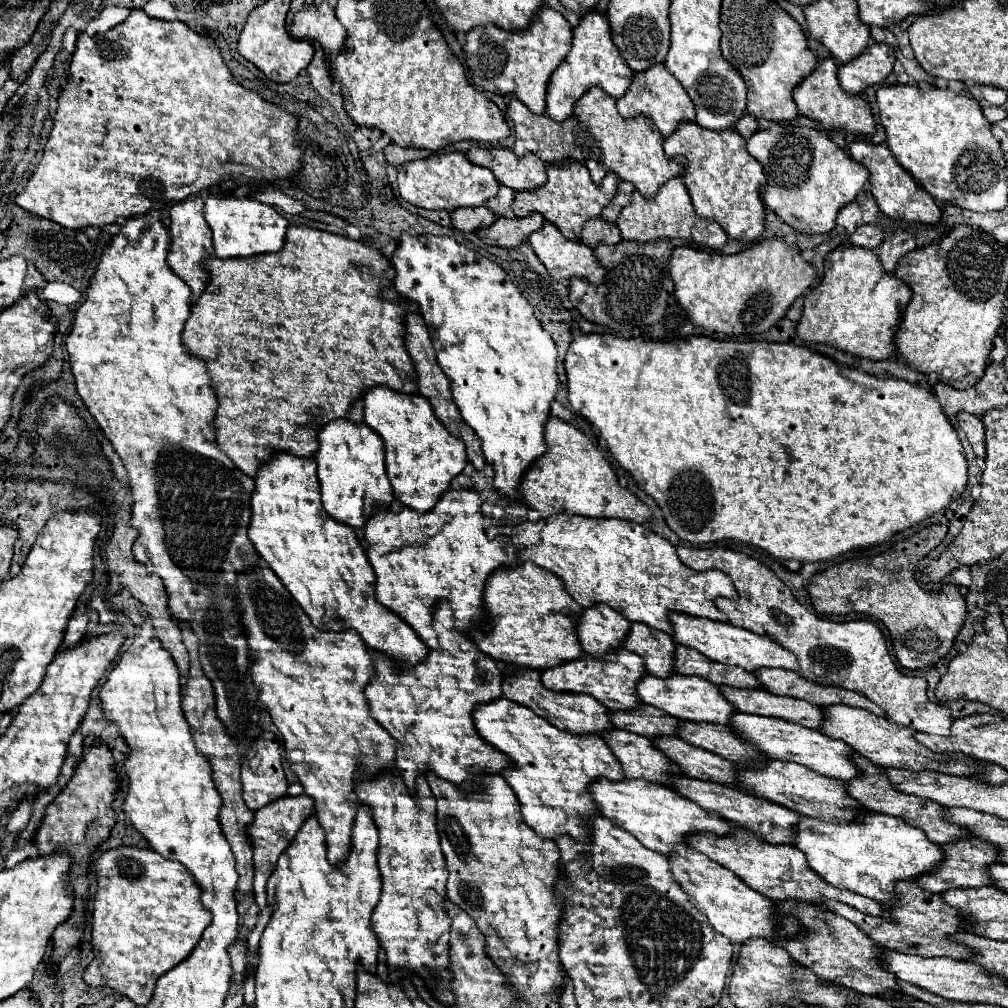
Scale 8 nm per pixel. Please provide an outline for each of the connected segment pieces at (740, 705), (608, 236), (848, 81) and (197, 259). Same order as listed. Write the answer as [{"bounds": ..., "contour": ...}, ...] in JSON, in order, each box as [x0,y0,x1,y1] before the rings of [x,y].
[{"bounds":[719,686,823,728],"contour":[[[719,686],[719,692],[739,712],[757,714],[757,716],[775,716],[781,720],[799,722],[807,728],[819,728],[823,720],[819,706],[791,696],[775,696],[763,688]]]},{"bounds":[581,218,621,248],"contour":[[[595,218],[595,220],[589,220],[583,226],[581,242],[587,244],[589,248],[593,248],[597,244],[619,244],[621,242],[621,234],[619,234],[617,224],[607,224],[605,220]]]},{"bounds":[837,44,895,94],"contour":[[[869,44],[869,48],[851,60],[851,64],[841,64],[837,78],[841,88],[849,94],[861,94],[867,86],[883,84],[893,72],[895,52],[887,44]]]},{"bounds":[167,196,213,304],"contour":[[[191,196],[187,200],[177,202],[171,210],[171,252],[167,256],[167,262],[171,266],[171,270],[187,282],[187,286],[191,288],[191,304],[197,302],[197,298],[203,292],[203,286],[207,282],[207,274],[201,268],[201,262],[209,256],[213,256],[213,242],[211,242],[211,228],[203,218],[203,198],[201,196]]]}]

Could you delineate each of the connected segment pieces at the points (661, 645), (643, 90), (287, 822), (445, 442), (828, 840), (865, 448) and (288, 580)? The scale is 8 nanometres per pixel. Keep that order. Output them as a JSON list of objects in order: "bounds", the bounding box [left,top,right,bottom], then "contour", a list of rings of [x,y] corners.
[{"bounds":[623,622,675,678],"contour":[[[631,622],[623,646],[645,660],[645,668],[649,674],[665,678],[673,672],[675,642],[669,634],[643,622]]]},{"bounds":[617,64,695,138],"contour":[[[663,64],[651,66],[647,72],[637,72],[625,96],[617,102],[617,108],[625,120],[639,116],[651,120],[657,126],[657,130],[663,134],[663,138],[671,136],[683,122],[695,122],[695,106],[691,98],[677,82],[677,78],[667,72]]]},{"bounds":[247,794,313,908],"contour":[[[307,794],[301,796],[283,796],[263,808],[259,808],[255,812],[255,820],[247,826],[247,836],[251,840],[253,846],[253,866],[255,866],[255,902],[259,908],[267,906],[265,900],[265,884],[267,878],[271,876],[271,872],[275,870],[277,858],[279,854],[285,850],[287,844],[291,844],[291,840],[295,838],[297,830],[301,828],[301,824],[313,814],[313,800]]]},{"bounds":[363,386,465,512],"contour":[[[373,386],[363,396],[363,402],[365,424],[385,442],[387,476],[391,480],[395,500],[417,512],[431,510],[439,496],[449,490],[449,482],[465,468],[465,444],[447,432],[433,414],[431,402],[421,394],[405,394],[387,386]]]},{"bounds":[793,812,943,902],"contour":[[[863,812],[861,818],[839,824],[803,818],[793,830],[793,846],[805,854],[811,870],[831,886],[863,894],[877,902],[895,900],[893,886],[897,880],[911,880],[935,868],[943,856],[941,848],[929,842],[921,830],[879,812]]]},{"bounds":[565,334,967,562],"contour":[[[581,334],[573,338],[565,354],[565,370],[571,408],[599,430],[613,458],[635,478],[637,486],[659,504],[667,526],[681,540],[691,544],[731,538],[767,550],[777,562],[825,562],[849,550],[887,542],[895,534],[921,524],[935,512],[941,512],[951,502],[959,500],[967,486],[967,460],[961,440],[933,392],[905,380],[877,378],[861,370],[839,366],[807,346],[779,342],[719,342],[707,336],[691,336],[673,342],[645,342],[643,338],[619,338],[613,334]]]},{"bounds":[249,450,429,664],"contour":[[[279,450],[257,470],[255,490],[251,494],[249,540],[253,542],[257,554],[279,576],[283,586],[291,592],[291,596],[299,602],[299,606],[317,628],[327,628],[333,620],[343,620],[347,628],[355,628],[359,632],[359,636],[371,650],[383,650],[391,658],[405,664],[417,664],[421,658],[427,656],[429,648],[423,644],[423,640],[419,640],[413,628],[405,624],[403,618],[399,618],[393,610],[375,600],[375,574],[365,556],[365,548],[357,538],[355,528],[327,516],[321,504],[317,462],[313,458],[299,458]]]}]

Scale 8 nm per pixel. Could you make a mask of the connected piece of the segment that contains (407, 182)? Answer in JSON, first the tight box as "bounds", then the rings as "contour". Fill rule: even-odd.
{"bounds":[399,152,499,210],"contour":[[[461,152],[451,154],[431,154],[425,160],[407,162],[399,168],[399,194],[413,206],[427,210],[449,210],[463,206],[483,206],[489,198],[495,198],[499,192],[499,184],[491,170],[475,166]]]}

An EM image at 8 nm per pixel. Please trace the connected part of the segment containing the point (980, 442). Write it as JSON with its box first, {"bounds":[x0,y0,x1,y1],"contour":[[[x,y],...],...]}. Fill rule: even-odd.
{"bounds":[957,412,985,458],"contour":[[[959,412],[957,416],[961,430],[965,432],[969,444],[973,446],[973,452],[977,458],[985,458],[985,428],[979,416],[971,416],[965,412]]]}

